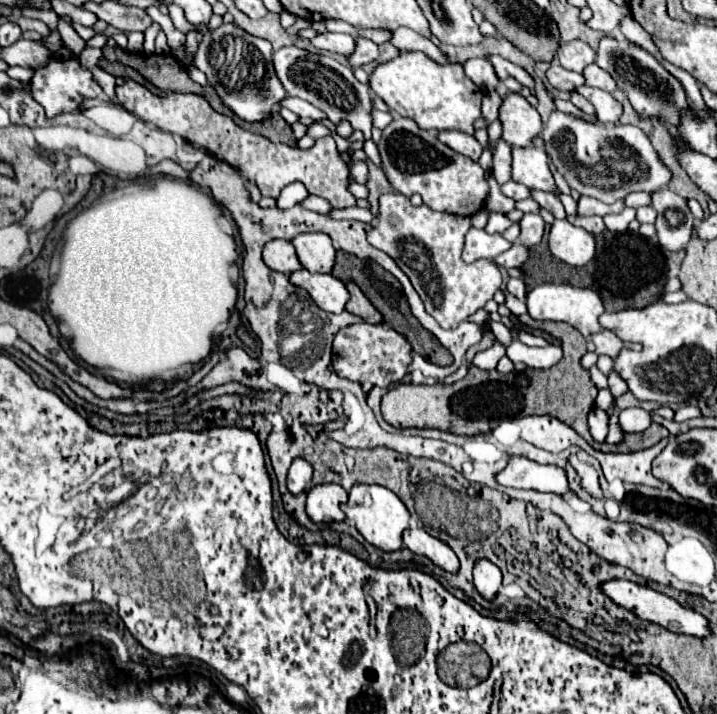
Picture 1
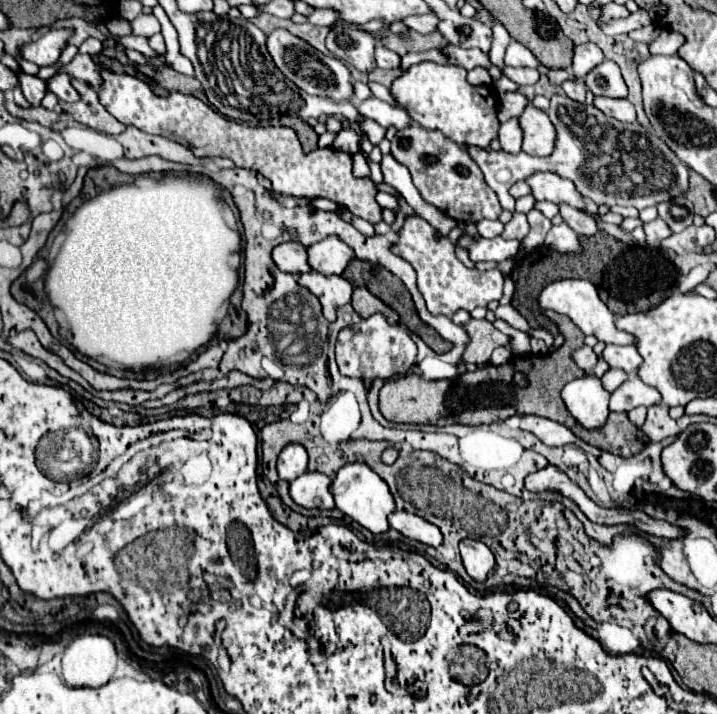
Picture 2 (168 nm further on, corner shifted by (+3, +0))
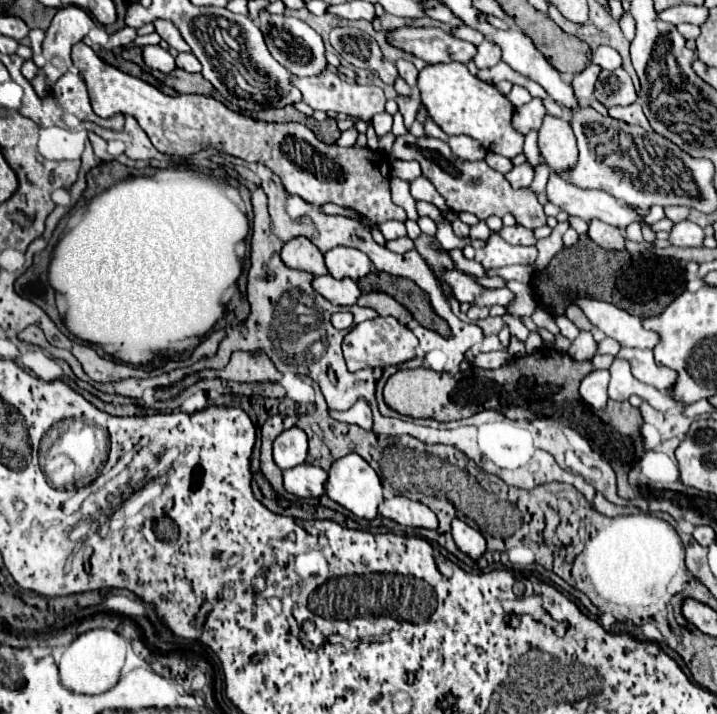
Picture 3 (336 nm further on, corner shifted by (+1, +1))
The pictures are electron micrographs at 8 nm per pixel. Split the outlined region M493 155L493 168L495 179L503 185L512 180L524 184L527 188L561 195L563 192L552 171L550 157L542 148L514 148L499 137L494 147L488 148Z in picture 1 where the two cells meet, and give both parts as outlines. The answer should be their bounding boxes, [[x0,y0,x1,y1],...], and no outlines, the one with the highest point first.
[[488,137,512,185],[512,147,563,195]]

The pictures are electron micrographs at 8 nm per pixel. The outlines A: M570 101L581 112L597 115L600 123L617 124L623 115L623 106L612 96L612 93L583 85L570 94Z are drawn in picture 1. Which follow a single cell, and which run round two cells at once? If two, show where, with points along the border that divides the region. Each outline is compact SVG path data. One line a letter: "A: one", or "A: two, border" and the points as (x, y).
A: two, border (574, 91), (579, 92), (590, 103), (597, 114)

